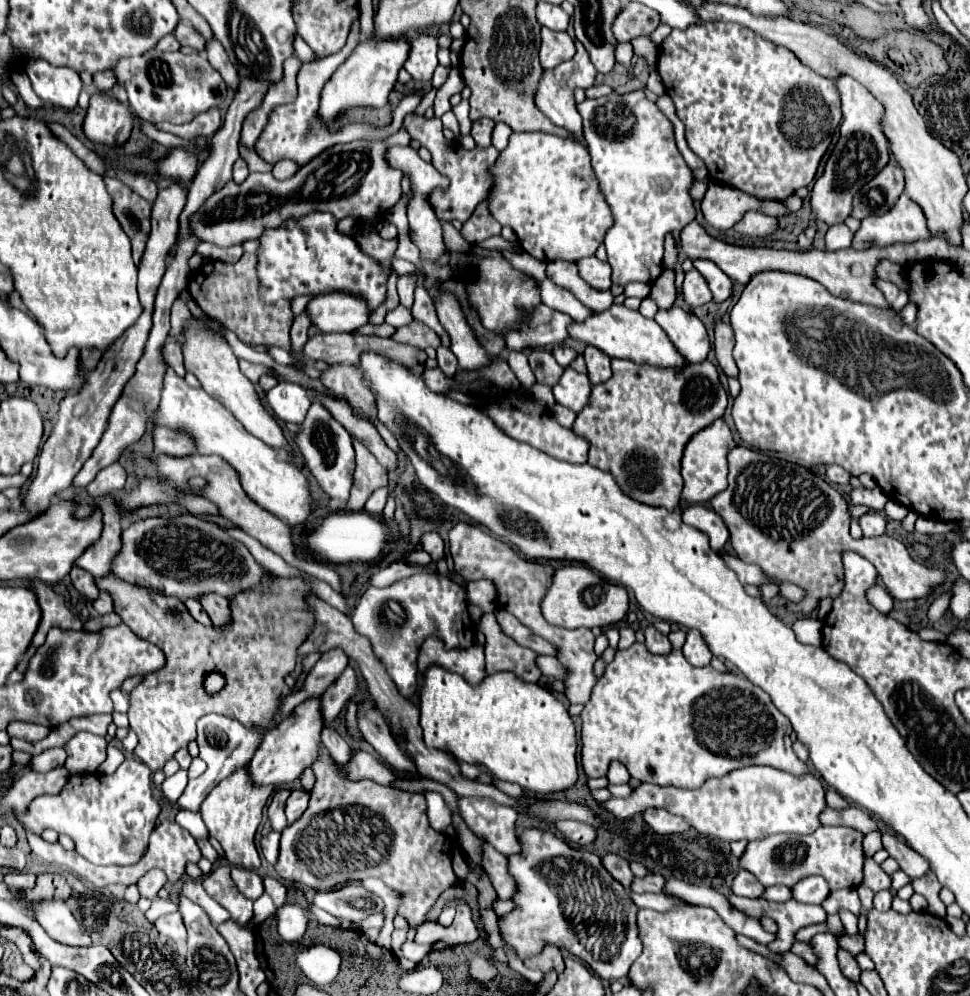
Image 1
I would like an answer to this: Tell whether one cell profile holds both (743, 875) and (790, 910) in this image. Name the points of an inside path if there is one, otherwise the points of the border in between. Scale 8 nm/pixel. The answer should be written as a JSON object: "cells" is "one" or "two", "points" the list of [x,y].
{"cells":"two","points":[[732,893],[740,895],[741,897],[753,899],[763,897]]}

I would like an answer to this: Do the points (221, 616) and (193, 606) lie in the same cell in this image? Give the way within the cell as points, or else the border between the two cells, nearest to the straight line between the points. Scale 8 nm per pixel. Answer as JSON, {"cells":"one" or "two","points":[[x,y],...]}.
{"cells":"two","points":[[199,600],[201,602],[201,605],[204,607],[204,610],[208,613],[208,616],[210,617],[211,625]]}

